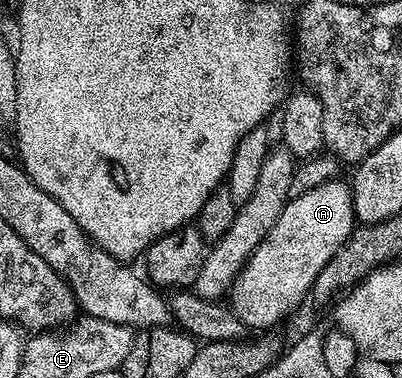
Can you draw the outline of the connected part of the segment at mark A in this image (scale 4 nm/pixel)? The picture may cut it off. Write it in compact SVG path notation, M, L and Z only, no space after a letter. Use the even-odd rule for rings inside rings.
M330 177L323 185L317 185L315 189L307 189L307 193L295 195L286 203L283 213L279 213L279 221L271 225L271 233L259 241L255 253L243 265L243 269L233 282L233 287L227 296L229 310L243 321L246 329L252 329L257 333L265 333L276 323L281 323L301 302L310 298L315 281L319 273L323 273L323 265L339 253L339 249L351 237L355 226L353 214L353 192L348 182L340 183L340 178Z

